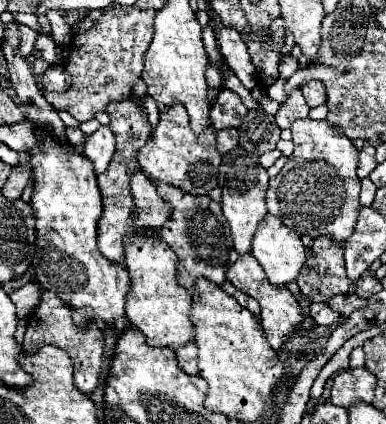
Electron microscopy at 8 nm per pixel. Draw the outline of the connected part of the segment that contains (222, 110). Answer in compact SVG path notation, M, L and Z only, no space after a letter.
M223 88L221 96L217 98L217 104L211 108L211 122L217 130L227 128L227 126L239 128L243 118L245 118L245 110L247 108L241 102L241 98L235 92Z

